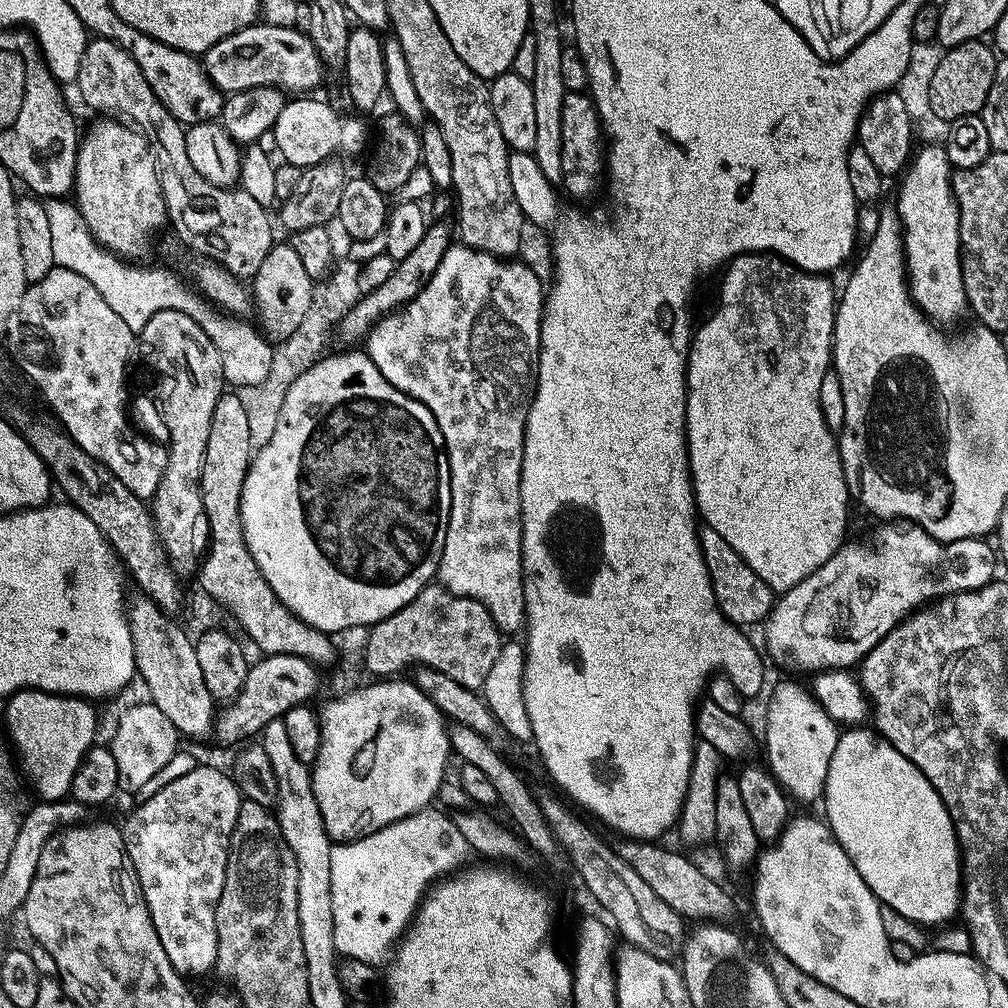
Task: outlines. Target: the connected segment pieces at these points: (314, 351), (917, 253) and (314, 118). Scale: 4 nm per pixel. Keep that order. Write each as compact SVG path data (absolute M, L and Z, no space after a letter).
M342 260L337 263L334 273L328 280L313 293L311 308L306 314L305 321L298 326L290 338L281 341L274 348L274 363L266 382L261 386L237 389L236 395L245 407L246 418L249 419L253 449L259 450L269 444L270 439L277 432L278 418L281 416L282 406L285 405L285 394L289 392L290 386L313 365L319 363L333 330L335 333L363 297L359 287L363 265L354 260Z
M943 146L923 147L903 177L896 206L904 228L908 287L917 308L937 325L952 324L969 311L960 254L960 211L953 194L954 169Z
M296 98L285 103L275 126L278 153L287 163L305 169L327 164L341 152L344 156L356 156L368 144L368 132L360 120L343 120L328 104L316 98Z

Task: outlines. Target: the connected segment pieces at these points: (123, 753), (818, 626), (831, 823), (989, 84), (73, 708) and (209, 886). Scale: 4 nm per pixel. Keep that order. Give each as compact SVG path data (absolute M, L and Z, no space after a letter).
M151 702L128 709L120 718L113 742L110 742L115 761L119 766L120 789L123 793L139 795L141 788L175 758L180 751L182 738L162 710Z
M888 522L881 528L884 529L880 532L877 548L868 544L845 543L834 558L822 566L822 570L810 574L806 582L798 582L794 590L783 593L777 599L763 629L769 657L772 655L782 667L793 668L796 672L819 674L855 669L864 657L873 655L883 645L893 630L929 602L959 596L961 592L977 592L997 579L998 552L992 544L988 545L987 539L946 544L911 522Z
M860 726L855 730L845 731L838 742L838 750L834 750L834 762L830 762L830 774L826 778L826 790L822 801L823 807L828 807L826 823L832 829L832 835L835 836L836 841L846 850L846 854L850 854L850 858L854 862L858 874L862 874L866 886L870 886L870 890L879 898L884 908L894 910L898 914L902 914L902 918L910 918L910 922L919 924L928 930L932 930L935 924L951 925L955 921L952 919L960 916L962 899L962 853L960 839L956 837L954 822L950 818L938 790L934 790L934 786L930 786L930 782L922 774L922 770L918 770L918 766L914 766L914 762L902 758L902 754L898 754L898 750L894 750L894 746L889 740L884 739L875 731L867 732L866 729L867 727Z
M982 40L964 43L959 47L949 49L930 85L931 107L936 117L952 123L958 118L983 113L990 90L993 89L997 78L999 61L996 50Z
M25 689L5 703L9 741L17 748L24 770L43 803L67 799L86 753L96 740L98 718L93 703L79 697L56 696Z
M198 766L190 770L186 778L170 782L170 786L158 790L154 798L144 800L141 808L129 818L128 825L122 828L122 839L126 842L130 862L134 862L154 930L158 932L158 938L166 950L166 958L170 958L176 971L185 978L204 976L216 966L216 904L222 898L222 890L226 886L228 847L232 844L232 835L238 826L241 803L241 794L227 771L219 772L216 768Z

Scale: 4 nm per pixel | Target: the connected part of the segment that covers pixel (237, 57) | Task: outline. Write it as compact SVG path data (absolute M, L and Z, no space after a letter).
M257 22L214 46L202 57L205 72L215 88L225 94L279 88L285 94L312 94L324 80L324 60L318 54L307 31L279 28L267 22Z

